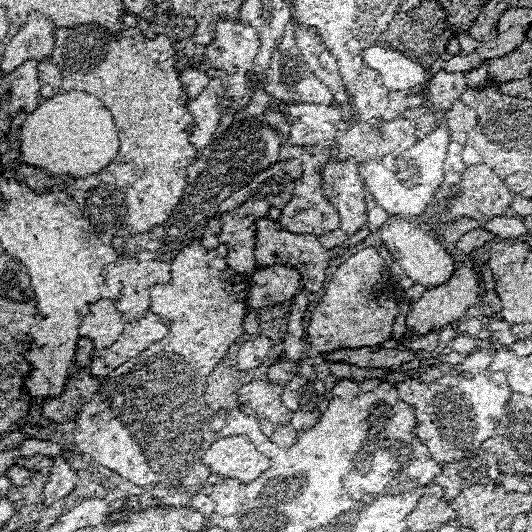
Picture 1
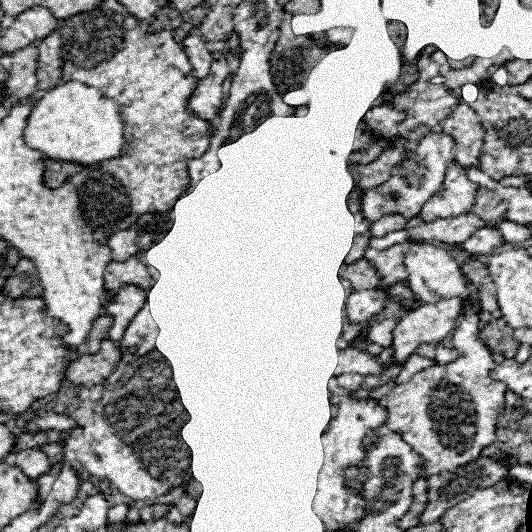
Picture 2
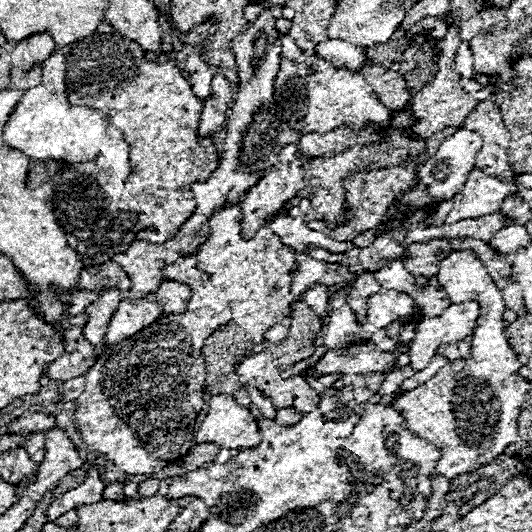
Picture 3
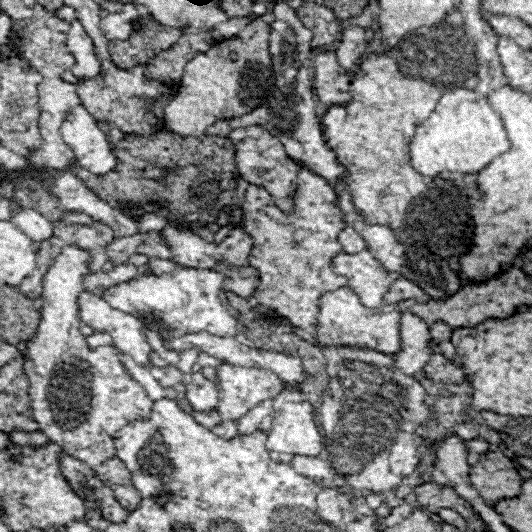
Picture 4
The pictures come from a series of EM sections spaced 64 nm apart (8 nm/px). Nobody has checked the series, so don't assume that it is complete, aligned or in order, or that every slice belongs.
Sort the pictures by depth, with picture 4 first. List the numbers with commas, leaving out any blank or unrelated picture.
4, 3, 2, 1

